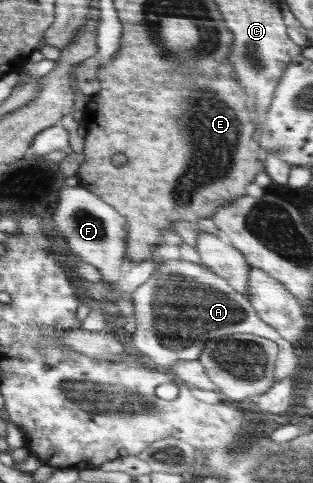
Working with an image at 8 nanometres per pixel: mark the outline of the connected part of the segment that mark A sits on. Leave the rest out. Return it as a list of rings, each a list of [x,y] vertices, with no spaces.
[[[163,260],[159,270],[132,292],[131,303],[135,310],[133,322],[137,324],[133,333],[133,338],[137,342],[137,350],[149,356],[157,368],[171,368],[179,361],[198,360],[208,342],[218,337],[251,334],[275,343],[282,338],[275,328],[259,319],[259,315],[241,292],[237,292],[225,278],[219,276],[211,268],[199,263],[185,262],[185,260]]]

